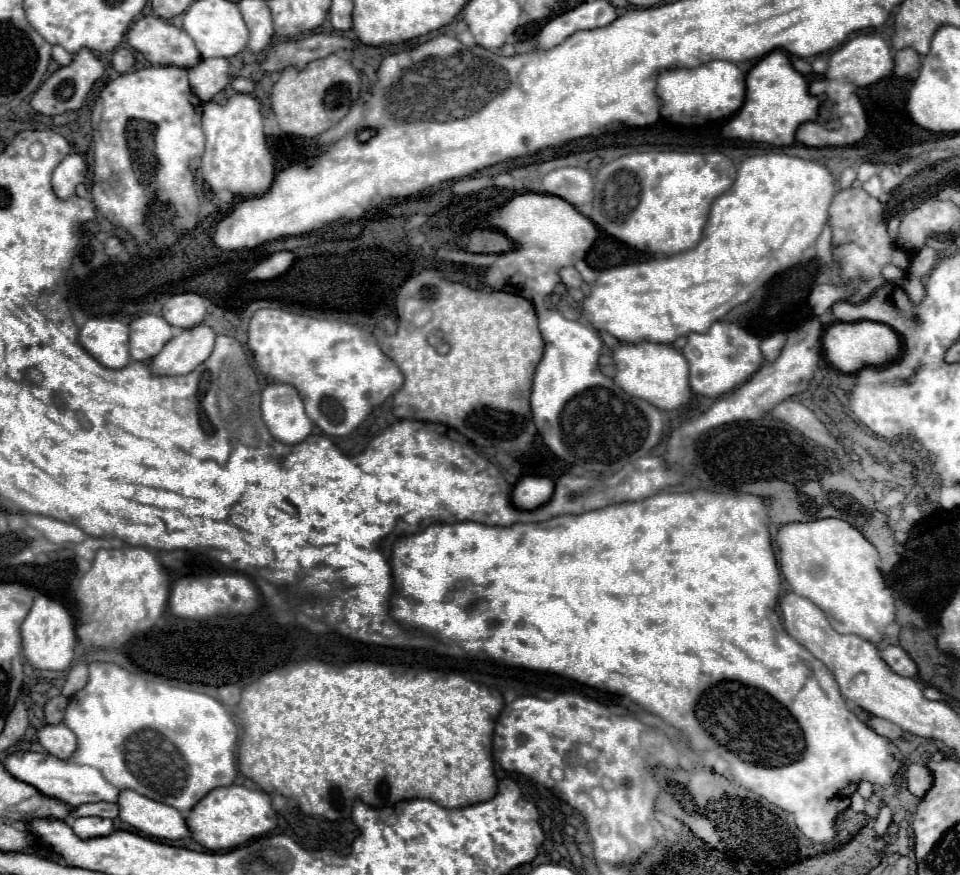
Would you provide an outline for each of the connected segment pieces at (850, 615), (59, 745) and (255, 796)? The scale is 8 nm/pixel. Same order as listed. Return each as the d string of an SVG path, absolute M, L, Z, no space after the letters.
M842 519L790 523L776 535L780 569L792 591L818 605L838 633L854 633L866 641L882 641L884 627L894 621L894 597L878 569L878 553L858 529Z
M64 723L44 725L36 731L36 737L38 737L38 743L48 749L48 753L60 759L70 757L70 753L74 753L76 749L76 737Z
M228 785L210 791L188 815L188 829L200 845L206 849L232 849L244 845L246 841L254 841L264 837L268 831L276 827L276 815L270 801L270 795L262 789L246 789L242 785Z

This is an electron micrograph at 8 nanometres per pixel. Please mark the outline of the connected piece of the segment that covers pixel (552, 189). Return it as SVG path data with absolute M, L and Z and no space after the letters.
M564 167L564 169L550 171L542 179L542 187L544 187L544 193L558 195L570 201L574 207L590 203L594 197L592 175L580 167Z

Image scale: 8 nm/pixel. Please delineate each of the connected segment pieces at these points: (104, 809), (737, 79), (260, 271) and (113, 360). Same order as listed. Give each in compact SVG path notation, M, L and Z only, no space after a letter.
M86 803L74 809L74 817L118 817L118 805L116 803Z
M710 61L694 69L666 69L656 81L656 95L662 103L660 115L672 123L684 123L686 119L708 123L730 117L742 107L744 89L744 73L730 61Z
M282 251L282 253L274 253L272 257L268 257L266 261L258 263L250 273L248 279L274 279L278 275L282 275L294 261L294 255L290 251Z
M90 319L80 329L80 345L104 367L122 369L130 363L128 325L118 319Z

